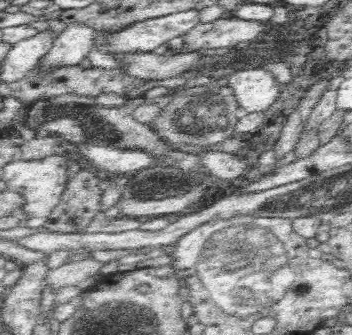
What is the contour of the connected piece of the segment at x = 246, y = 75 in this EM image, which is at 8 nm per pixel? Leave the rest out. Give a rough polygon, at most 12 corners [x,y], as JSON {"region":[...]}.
{"region":[[264,68],[227,79],[240,113],[265,110],[280,94]]}

